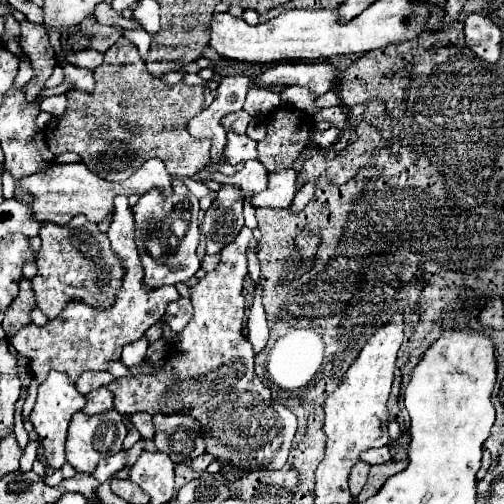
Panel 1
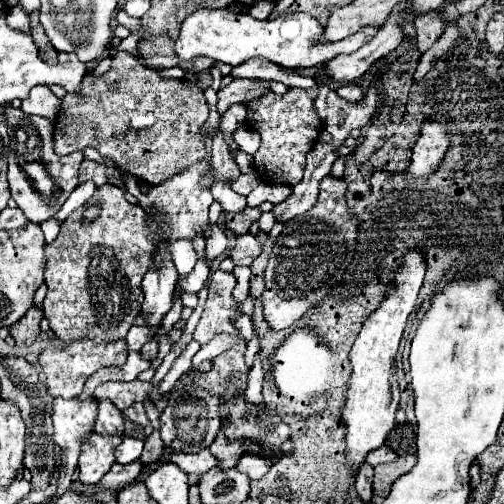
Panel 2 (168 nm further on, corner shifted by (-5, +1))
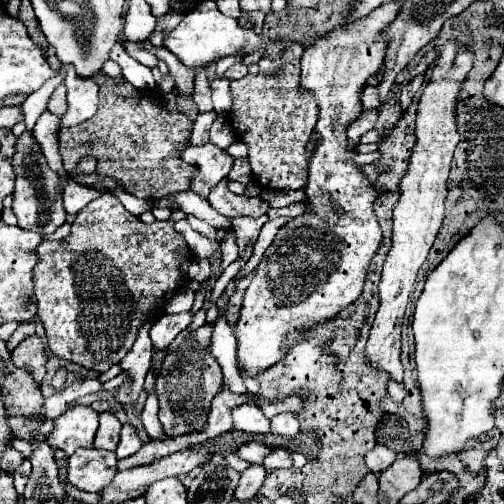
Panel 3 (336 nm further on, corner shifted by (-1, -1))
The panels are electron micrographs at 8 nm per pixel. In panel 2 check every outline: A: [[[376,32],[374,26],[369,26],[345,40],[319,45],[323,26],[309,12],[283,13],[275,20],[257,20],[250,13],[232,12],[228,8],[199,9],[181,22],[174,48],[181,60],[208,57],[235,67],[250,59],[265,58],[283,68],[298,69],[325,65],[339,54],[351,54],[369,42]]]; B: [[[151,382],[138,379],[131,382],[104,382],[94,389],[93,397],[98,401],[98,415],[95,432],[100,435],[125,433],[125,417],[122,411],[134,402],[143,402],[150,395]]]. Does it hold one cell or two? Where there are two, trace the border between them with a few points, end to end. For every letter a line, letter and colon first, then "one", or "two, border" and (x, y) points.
A: one
B: two, border (98, 401), (106, 399), (121, 411)

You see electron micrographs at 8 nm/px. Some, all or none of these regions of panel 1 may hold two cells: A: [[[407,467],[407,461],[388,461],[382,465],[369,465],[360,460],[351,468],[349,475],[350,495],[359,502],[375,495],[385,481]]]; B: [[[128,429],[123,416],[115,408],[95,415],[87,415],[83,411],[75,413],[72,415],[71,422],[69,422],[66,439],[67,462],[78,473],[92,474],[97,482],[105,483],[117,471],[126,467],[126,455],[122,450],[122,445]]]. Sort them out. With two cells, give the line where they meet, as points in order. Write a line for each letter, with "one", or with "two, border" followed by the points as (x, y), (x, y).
A: two, border (371, 466), (364, 485), (354, 498)
B: two, border (121, 451), (105, 456), (96, 465), (92, 473)

